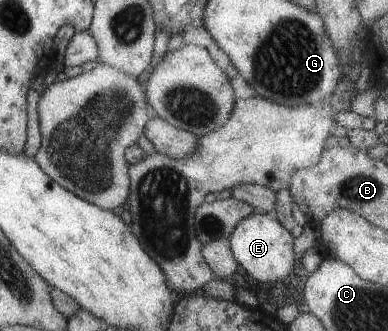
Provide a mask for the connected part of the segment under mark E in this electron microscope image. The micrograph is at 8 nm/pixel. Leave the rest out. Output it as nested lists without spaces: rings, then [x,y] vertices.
[[[253,212],[235,226],[228,239],[240,268],[258,282],[283,280],[295,270],[294,264],[298,259],[294,246],[295,237],[273,213]]]

